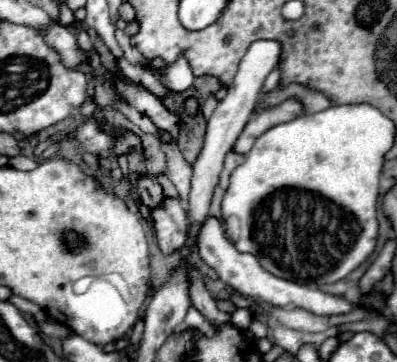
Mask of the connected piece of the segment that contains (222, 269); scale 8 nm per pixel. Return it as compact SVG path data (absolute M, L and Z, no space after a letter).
M208 218L196 238L196 246L198 246L198 252L202 256L202 260L212 266L218 274L218 278L222 282L226 282L230 288L234 288L236 292L240 292L242 296L246 298L252 298L252 300L262 300L262 302L268 302L272 306L280 306L280 308L286 308L286 306L296 306L296 308L302 308L302 310L308 310L316 316L336 316L336 314L350 314L356 306L352 302L348 302L344 296L336 296L336 294L328 294L328 292L322 292L314 286L304 286L304 284L296 284L296 282L290 282L290 280L284 280L284 278L278 278L270 272L266 272L258 260L252 256L252 254L242 254L234 248L234 244L224 236L224 230L222 230L222 222L216 220L216 218Z

